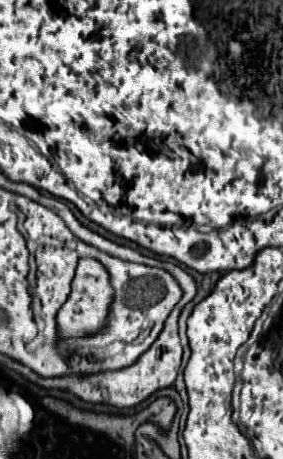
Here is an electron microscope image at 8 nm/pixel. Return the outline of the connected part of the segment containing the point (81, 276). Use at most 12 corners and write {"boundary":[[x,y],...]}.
{"boundary":[[82,258],[72,296],[58,312],[62,338],[86,336],[104,322],[106,268]]}

